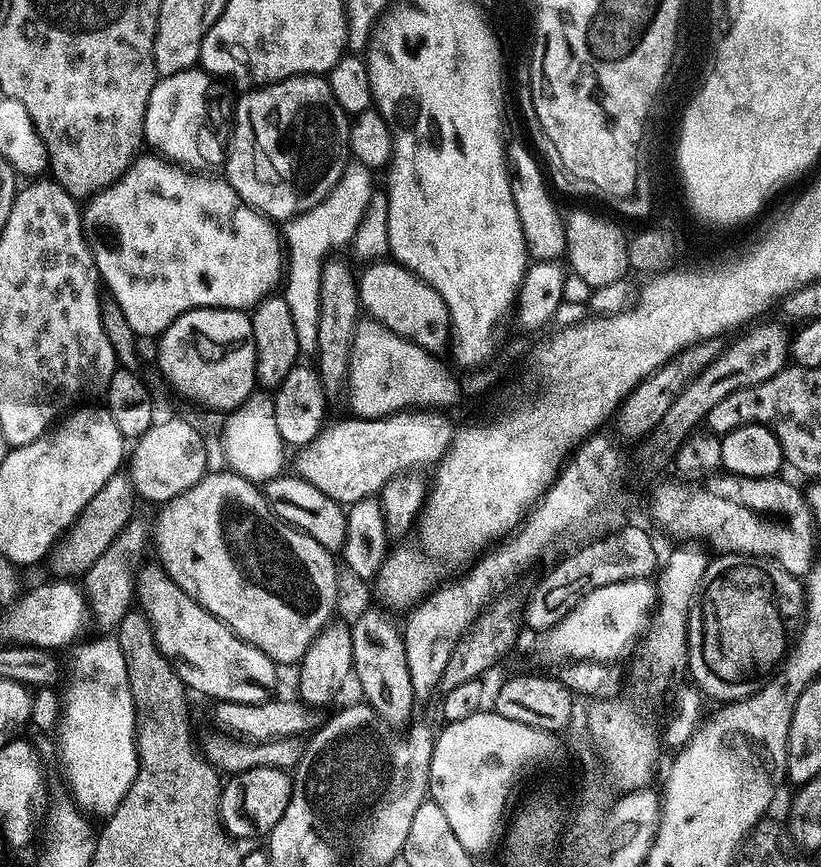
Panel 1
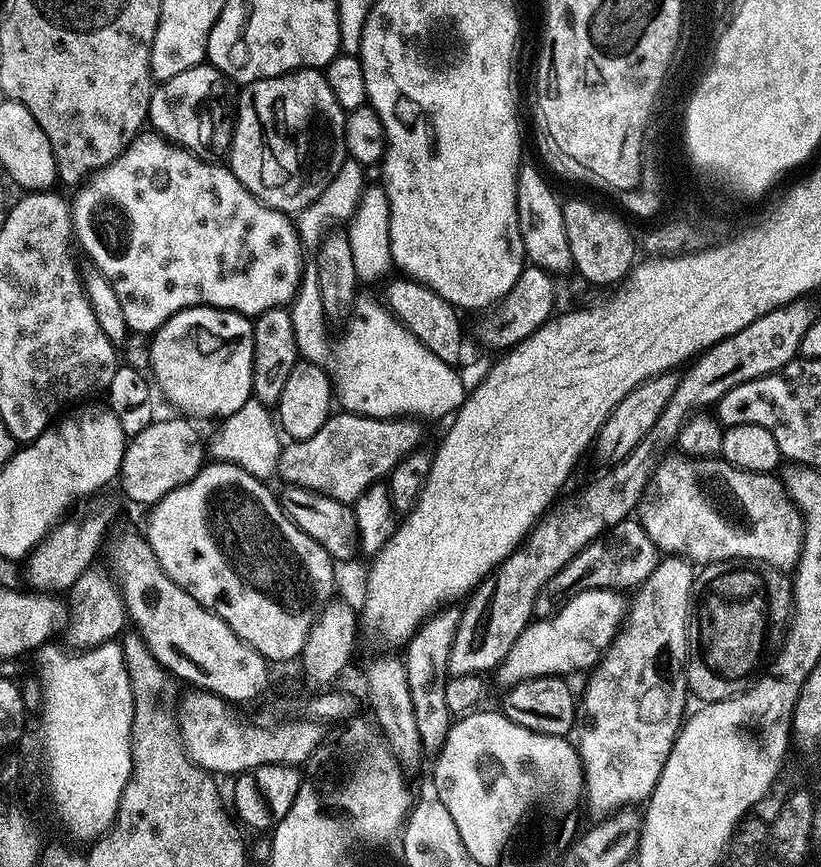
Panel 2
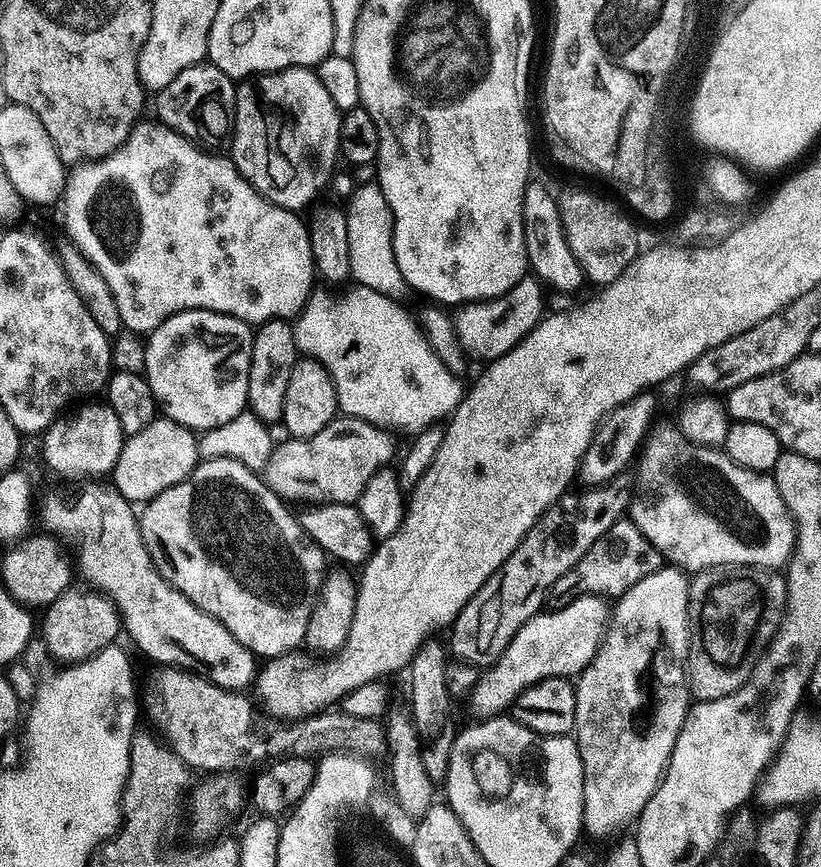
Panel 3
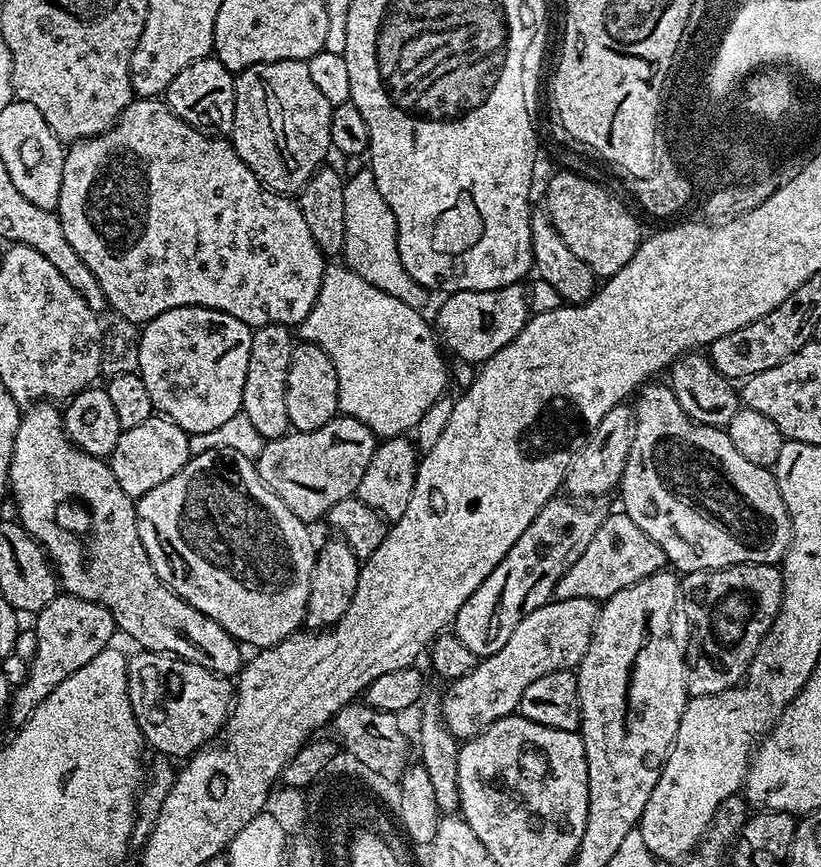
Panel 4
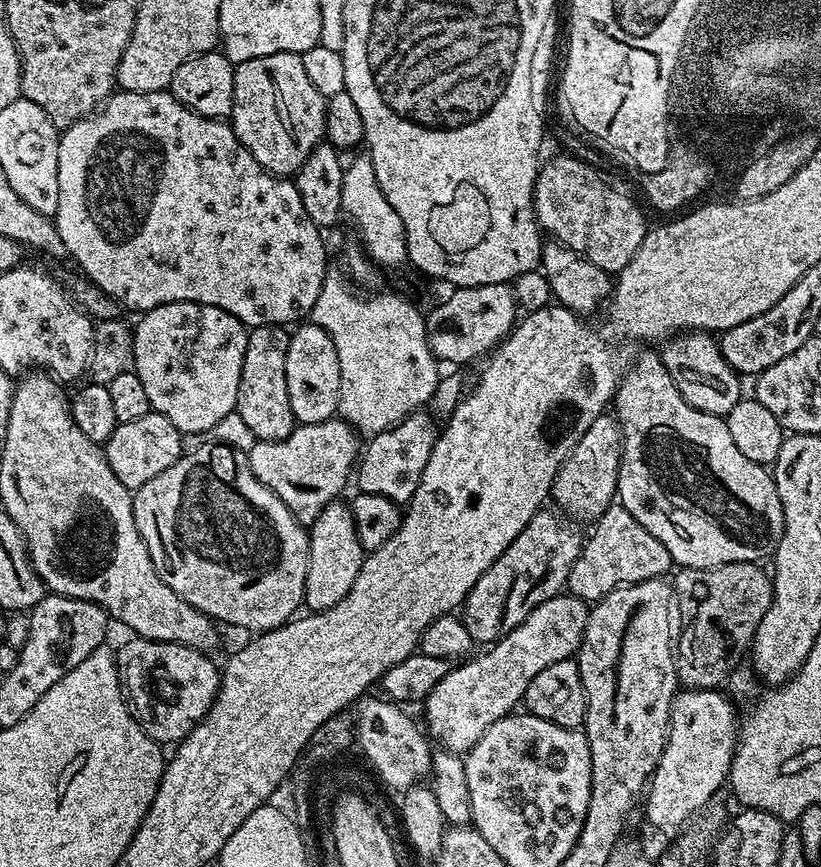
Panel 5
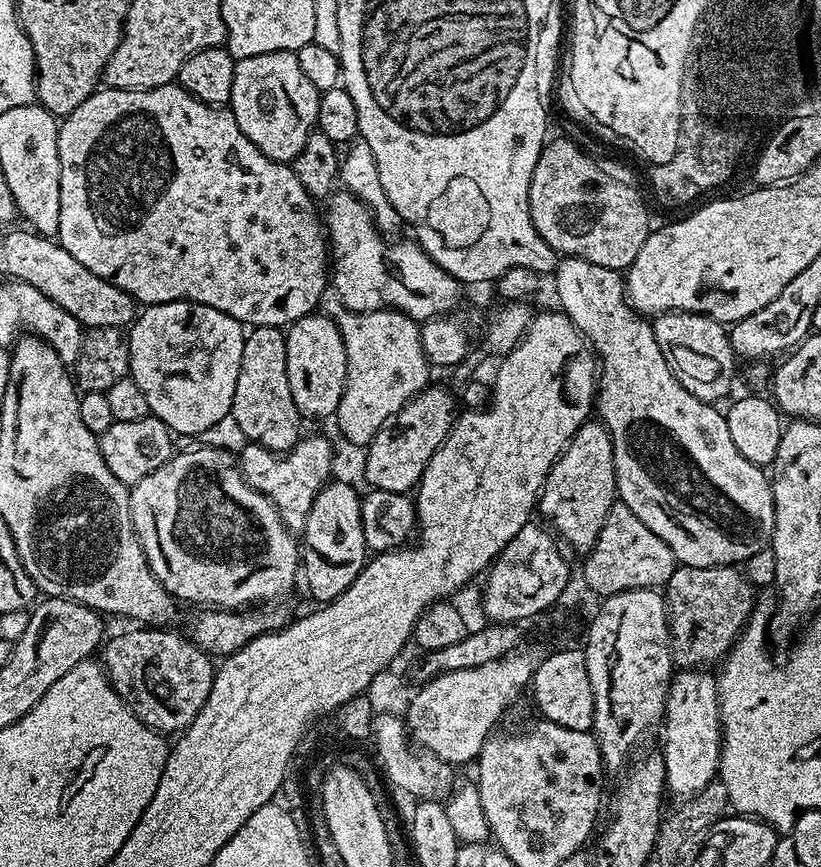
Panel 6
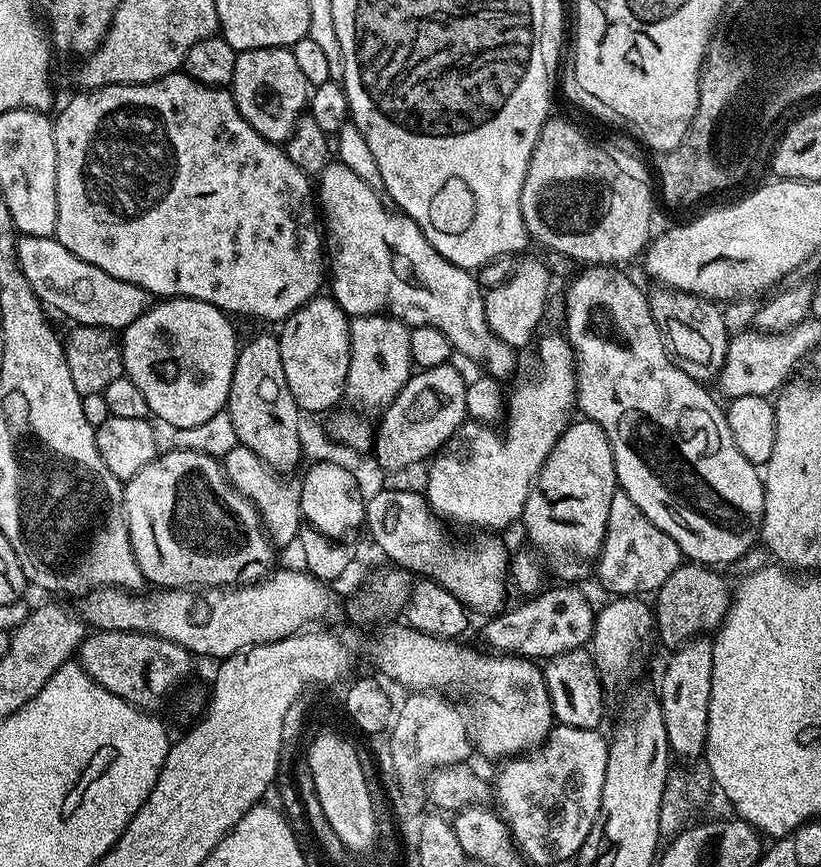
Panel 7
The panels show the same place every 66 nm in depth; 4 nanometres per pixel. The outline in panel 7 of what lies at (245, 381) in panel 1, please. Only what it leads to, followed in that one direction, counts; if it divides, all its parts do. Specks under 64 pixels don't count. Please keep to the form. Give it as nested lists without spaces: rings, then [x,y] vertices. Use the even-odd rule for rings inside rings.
[[[168,298],[153,303],[129,328],[123,329],[119,341],[121,357],[124,359],[123,375],[132,380],[138,390],[142,390],[142,398],[146,398],[149,413],[165,420],[169,429],[202,426],[219,412],[225,411],[238,351],[236,332],[228,320],[231,319],[213,304],[201,300]]]

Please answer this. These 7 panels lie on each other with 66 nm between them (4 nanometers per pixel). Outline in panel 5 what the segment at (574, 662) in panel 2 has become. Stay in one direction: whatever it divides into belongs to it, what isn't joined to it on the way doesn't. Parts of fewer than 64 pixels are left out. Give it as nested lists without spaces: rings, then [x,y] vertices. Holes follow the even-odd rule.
[[[574,595],[552,596],[546,602],[539,604],[515,630],[507,632],[503,640],[481,651],[484,652],[481,656],[473,655],[452,666],[422,701],[424,720],[428,723],[427,735],[437,745],[449,748],[452,752],[461,754],[469,752],[494,721],[509,715],[515,709],[512,707],[523,701],[526,686],[534,678],[534,674],[538,674],[538,670],[544,670],[554,662],[567,660],[579,653],[580,642],[584,638],[584,627],[588,625],[589,611],[589,605]]]

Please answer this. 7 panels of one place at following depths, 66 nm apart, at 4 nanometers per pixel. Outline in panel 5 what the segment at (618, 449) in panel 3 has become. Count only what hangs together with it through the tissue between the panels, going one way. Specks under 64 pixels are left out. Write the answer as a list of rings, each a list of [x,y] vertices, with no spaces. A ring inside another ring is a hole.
[[[601,414],[575,441],[572,453],[563,457],[552,479],[550,500],[565,517],[591,521],[608,509],[616,496],[616,472],[620,468],[620,453],[612,452],[612,440],[621,439],[620,426],[611,415]]]

